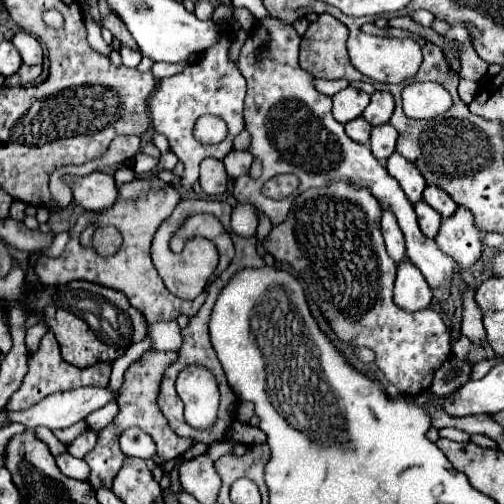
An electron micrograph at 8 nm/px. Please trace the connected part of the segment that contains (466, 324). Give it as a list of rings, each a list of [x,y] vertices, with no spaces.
[[[468,287],[464,293],[464,319],[462,319],[462,335],[466,335],[474,345],[482,345],[486,341],[486,329],[482,327],[482,311],[472,309],[474,287]]]

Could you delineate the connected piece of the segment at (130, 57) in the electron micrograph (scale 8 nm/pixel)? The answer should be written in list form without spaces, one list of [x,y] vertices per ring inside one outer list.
[[[122,47],[120,55],[122,55],[122,63],[126,67],[136,67],[140,63],[140,53],[134,51],[134,49],[130,49],[130,47]]]

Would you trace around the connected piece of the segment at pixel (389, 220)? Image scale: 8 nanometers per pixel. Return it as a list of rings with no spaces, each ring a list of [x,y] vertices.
[[[384,207],[382,209],[382,235],[384,235],[384,241],[386,241],[386,251],[388,255],[400,263],[404,257],[406,257],[406,249],[404,249],[404,235],[398,227],[398,221],[394,217],[394,213]]]

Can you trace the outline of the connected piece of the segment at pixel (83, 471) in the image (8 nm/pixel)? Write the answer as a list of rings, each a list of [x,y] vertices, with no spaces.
[[[66,451],[66,453],[62,453],[62,455],[56,457],[56,465],[58,465],[58,469],[60,469],[66,477],[88,481],[88,465],[86,465],[84,459],[76,459],[76,457],[72,457],[72,455]]]

